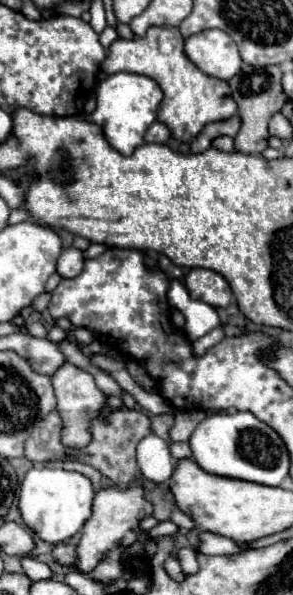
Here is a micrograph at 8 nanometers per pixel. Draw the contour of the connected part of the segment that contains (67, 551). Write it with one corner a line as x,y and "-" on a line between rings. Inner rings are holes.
65,543
55,545
53,559
57,563
61,563
61,565
73,565
73,561
75,561
75,547
73,545
65,545

